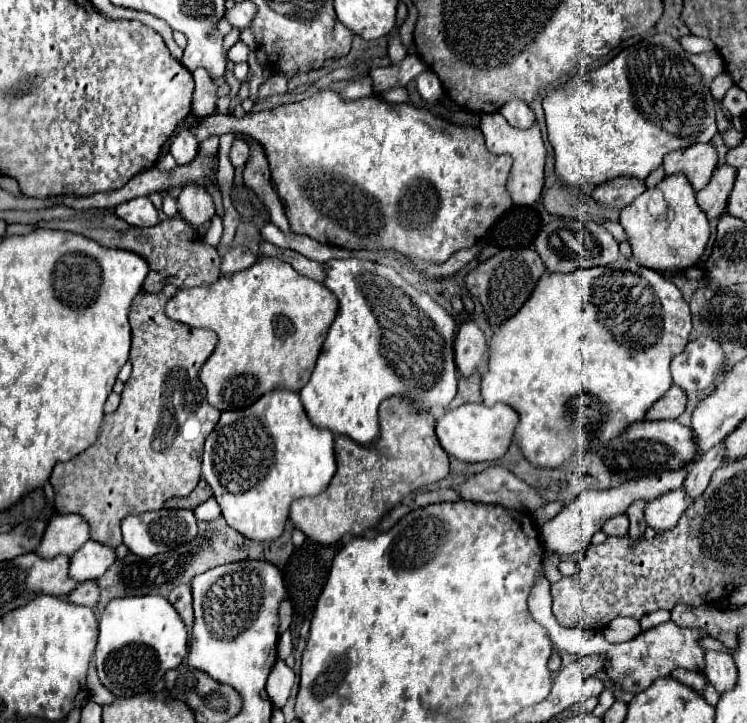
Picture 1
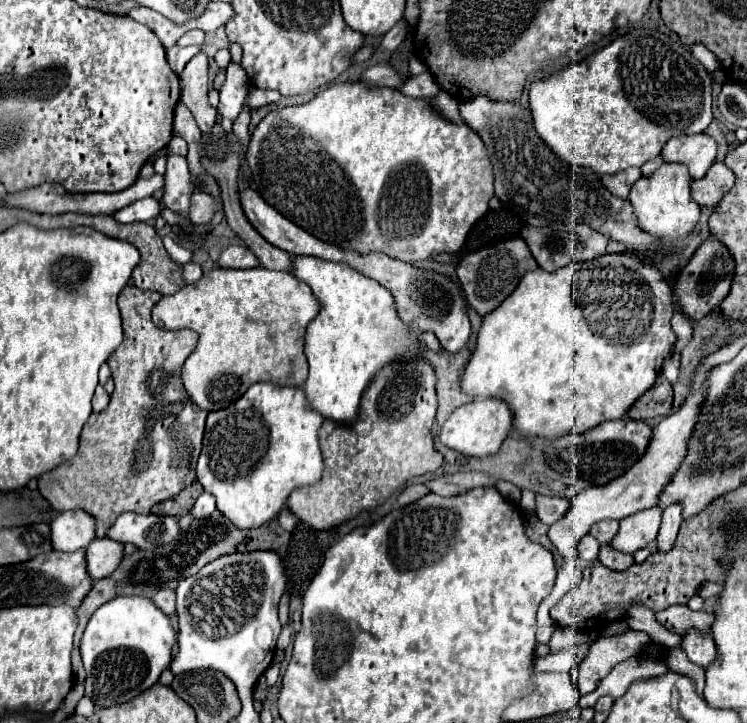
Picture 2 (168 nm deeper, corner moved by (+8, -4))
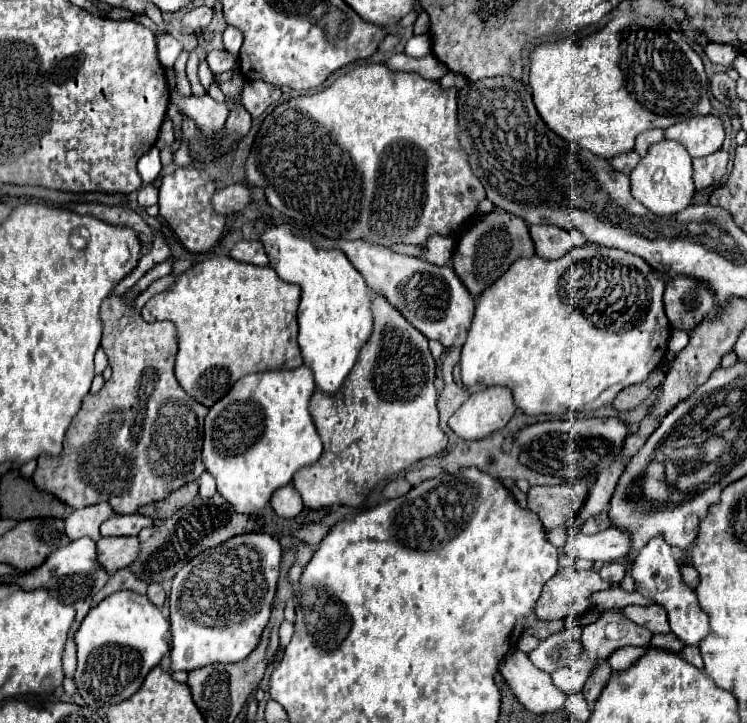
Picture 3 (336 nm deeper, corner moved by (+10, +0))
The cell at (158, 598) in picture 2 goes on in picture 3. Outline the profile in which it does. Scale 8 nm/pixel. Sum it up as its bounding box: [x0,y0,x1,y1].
[148,584,166,606]

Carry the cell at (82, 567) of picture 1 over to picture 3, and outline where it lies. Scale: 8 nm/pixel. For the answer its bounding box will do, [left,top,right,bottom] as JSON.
[96,538,138,574]

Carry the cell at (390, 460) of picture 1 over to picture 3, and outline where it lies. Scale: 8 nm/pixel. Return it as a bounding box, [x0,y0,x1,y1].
[292,292,448,510]

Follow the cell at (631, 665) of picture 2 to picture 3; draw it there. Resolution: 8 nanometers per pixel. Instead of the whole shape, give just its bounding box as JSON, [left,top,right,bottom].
[608,646,646,672]

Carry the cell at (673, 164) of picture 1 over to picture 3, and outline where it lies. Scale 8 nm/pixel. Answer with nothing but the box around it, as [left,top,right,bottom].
[664,114,724,158]

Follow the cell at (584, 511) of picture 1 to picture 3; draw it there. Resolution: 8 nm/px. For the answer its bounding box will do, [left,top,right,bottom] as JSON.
[546,526,568,548]

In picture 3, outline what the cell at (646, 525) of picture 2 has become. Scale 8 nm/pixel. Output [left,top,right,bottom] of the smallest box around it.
[566,526,632,562]

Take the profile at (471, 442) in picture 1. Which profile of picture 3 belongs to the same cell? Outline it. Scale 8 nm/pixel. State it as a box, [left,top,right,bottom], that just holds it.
[448,386,514,440]

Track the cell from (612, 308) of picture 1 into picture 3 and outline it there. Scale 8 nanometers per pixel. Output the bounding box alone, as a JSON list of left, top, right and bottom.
[460,244,670,416]

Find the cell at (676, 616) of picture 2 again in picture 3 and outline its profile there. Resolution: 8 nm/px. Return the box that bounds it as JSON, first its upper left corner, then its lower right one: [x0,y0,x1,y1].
[620,604,670,634]

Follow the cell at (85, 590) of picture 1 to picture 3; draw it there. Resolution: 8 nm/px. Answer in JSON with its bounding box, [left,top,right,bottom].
[92,568,146,606]

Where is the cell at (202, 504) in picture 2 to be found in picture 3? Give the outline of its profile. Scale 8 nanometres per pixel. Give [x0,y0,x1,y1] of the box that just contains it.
[198,472,216,498]

